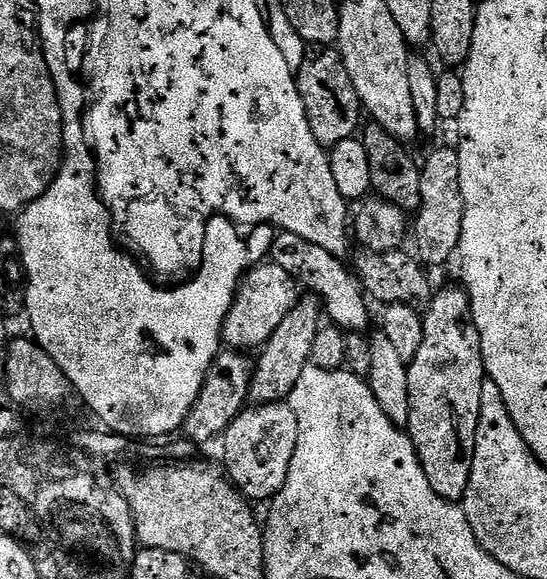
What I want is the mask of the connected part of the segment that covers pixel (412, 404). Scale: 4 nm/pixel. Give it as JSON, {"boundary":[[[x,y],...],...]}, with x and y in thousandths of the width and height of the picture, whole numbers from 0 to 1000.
{"boundary":[[[834,494],[801,503],[773,542],[773,594],[744,636],[748,725],[740,737],[792,850],[828,869],[857,843],[887,658],[879,580],[861,551],[861,516],[852,499]]]}

